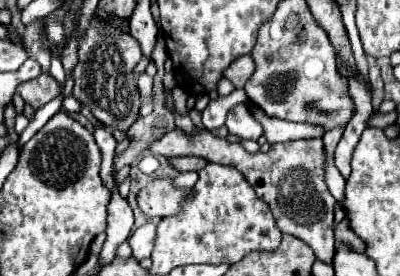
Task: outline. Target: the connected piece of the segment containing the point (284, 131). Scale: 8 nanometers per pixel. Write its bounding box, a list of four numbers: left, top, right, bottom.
[253,108,325,144]

